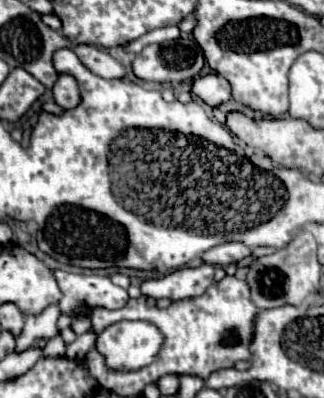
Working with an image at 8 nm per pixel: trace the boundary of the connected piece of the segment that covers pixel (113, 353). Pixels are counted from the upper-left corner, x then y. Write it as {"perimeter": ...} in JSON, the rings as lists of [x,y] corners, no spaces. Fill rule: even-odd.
{"perimeter":[[[117,322],[97,338],[97,350],[113,370],[139,370],[151,364],[161,344],[161,332],[149,322]]]}

